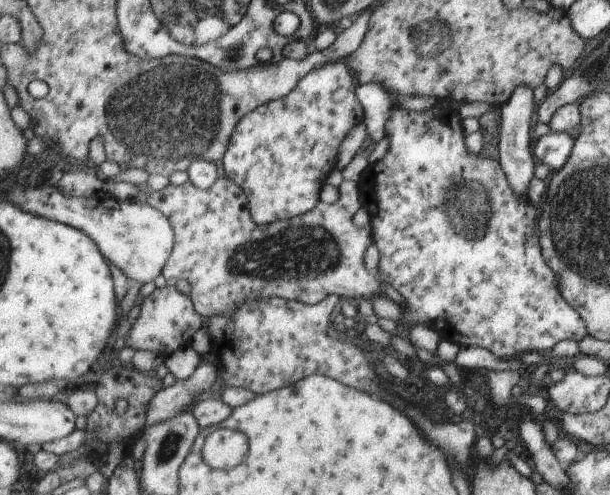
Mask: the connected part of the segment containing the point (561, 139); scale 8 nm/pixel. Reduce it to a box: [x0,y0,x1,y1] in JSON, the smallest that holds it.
[532,132,575,171]

